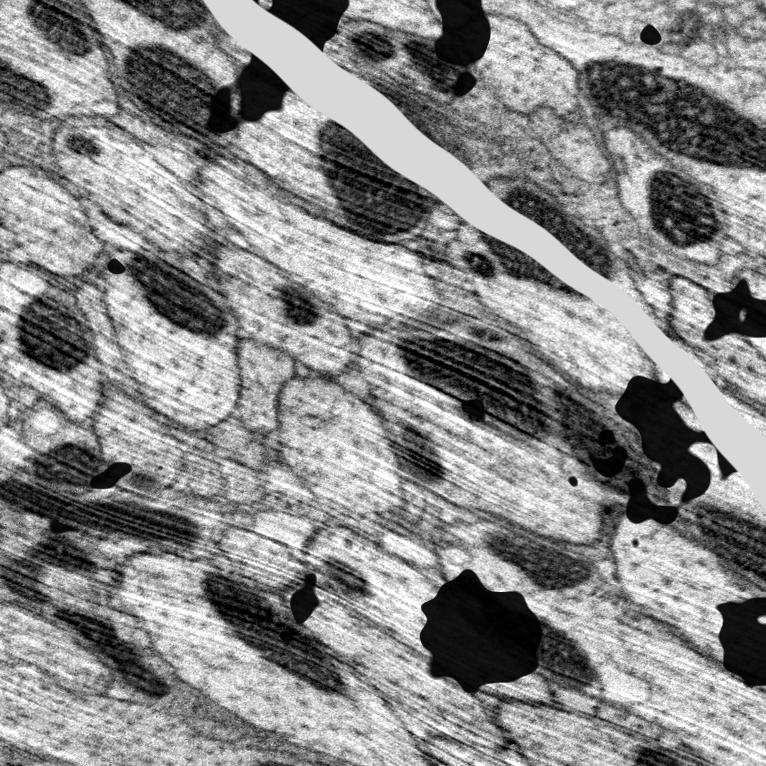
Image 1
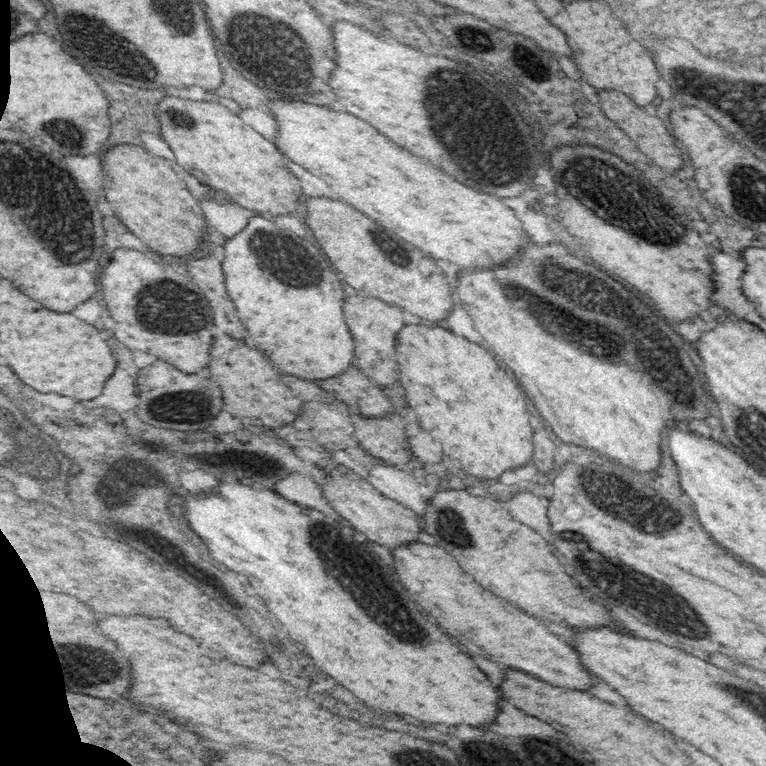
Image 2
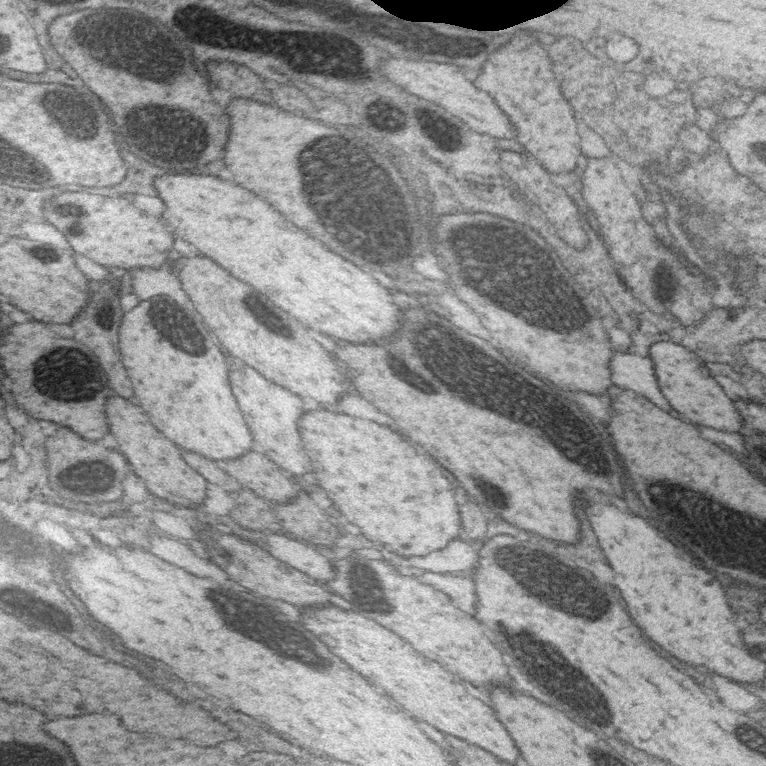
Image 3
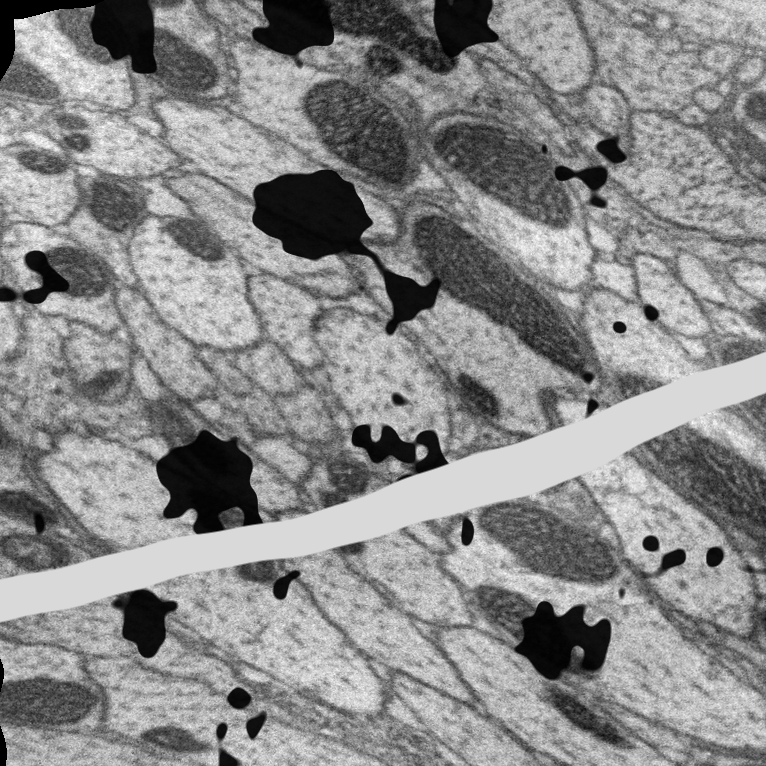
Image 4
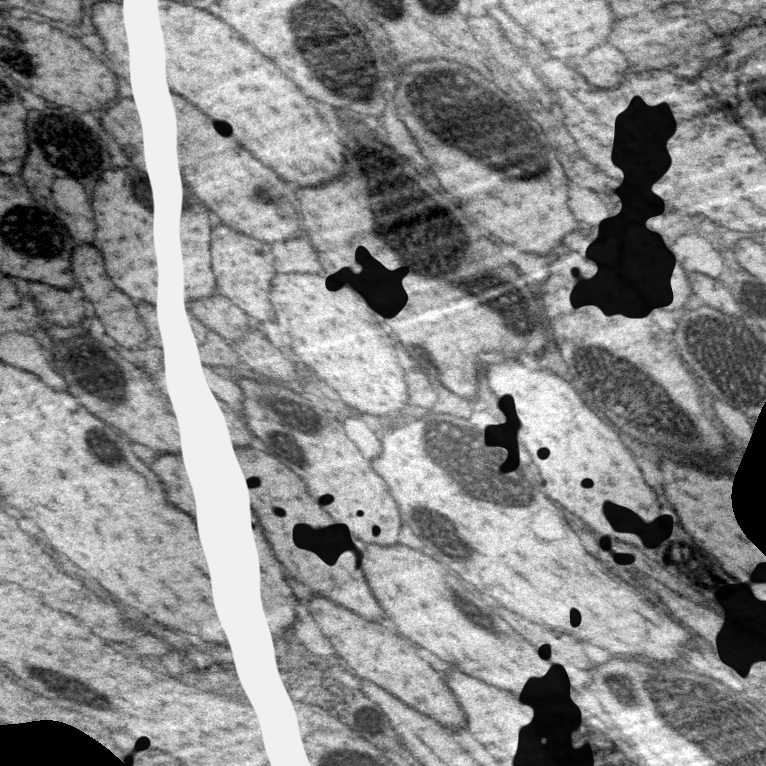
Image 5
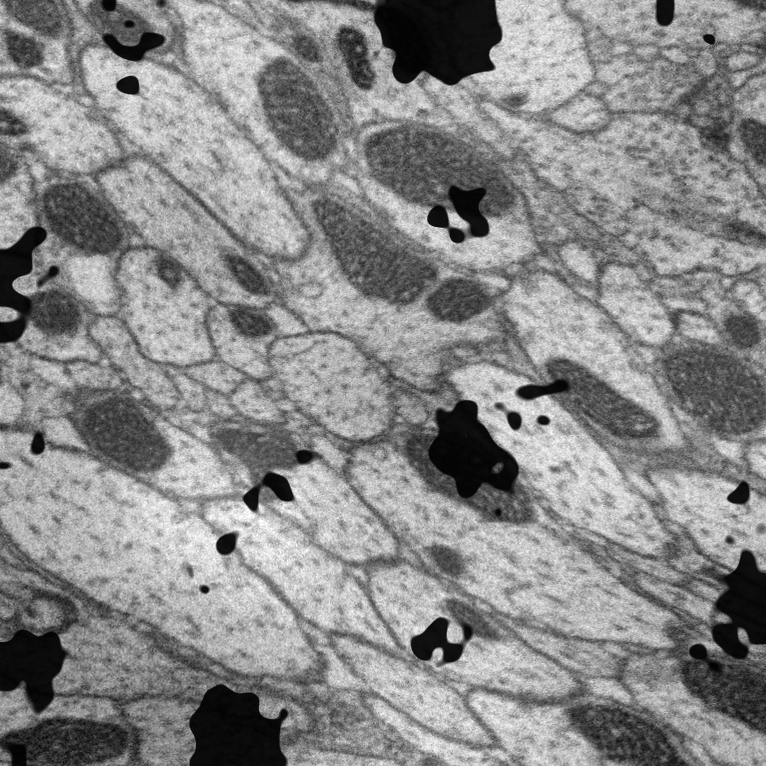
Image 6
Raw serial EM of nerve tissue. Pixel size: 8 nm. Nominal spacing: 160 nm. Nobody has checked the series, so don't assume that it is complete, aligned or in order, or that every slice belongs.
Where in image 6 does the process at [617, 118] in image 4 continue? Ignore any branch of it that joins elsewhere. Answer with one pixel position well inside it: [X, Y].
[584, 114]

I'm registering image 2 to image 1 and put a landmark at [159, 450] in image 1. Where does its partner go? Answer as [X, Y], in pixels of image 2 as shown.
[281, 406]

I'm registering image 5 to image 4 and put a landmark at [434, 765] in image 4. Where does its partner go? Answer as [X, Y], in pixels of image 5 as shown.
[359, 706]

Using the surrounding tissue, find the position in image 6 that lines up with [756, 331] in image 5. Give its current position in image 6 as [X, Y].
[758, 377]

